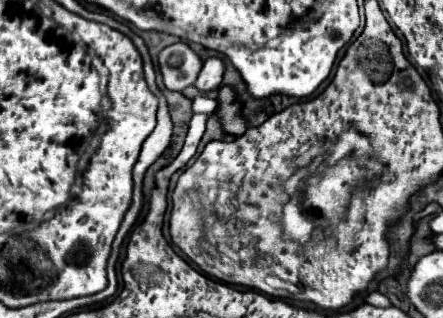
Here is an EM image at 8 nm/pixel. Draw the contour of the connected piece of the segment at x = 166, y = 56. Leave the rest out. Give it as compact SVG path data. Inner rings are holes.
M176 42L172 46L166 46L158 54L158 66L162 74L162 82L168 90L182 92L186 86L192 86L196 80L196 74L200 72L202 60L196 52L190 50L188 44Z

